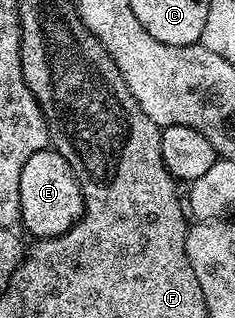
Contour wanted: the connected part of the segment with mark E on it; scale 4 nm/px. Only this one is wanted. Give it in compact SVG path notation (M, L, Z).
M47 149L32 153L24 164L24 173L20 173L20 223L26 226L34 234L35 240L51 239L57 235L63 235L68 229L72 229L82 217L84 204L82 201L82 190L78 184L78 178L73 169L64 161L59 151Z

